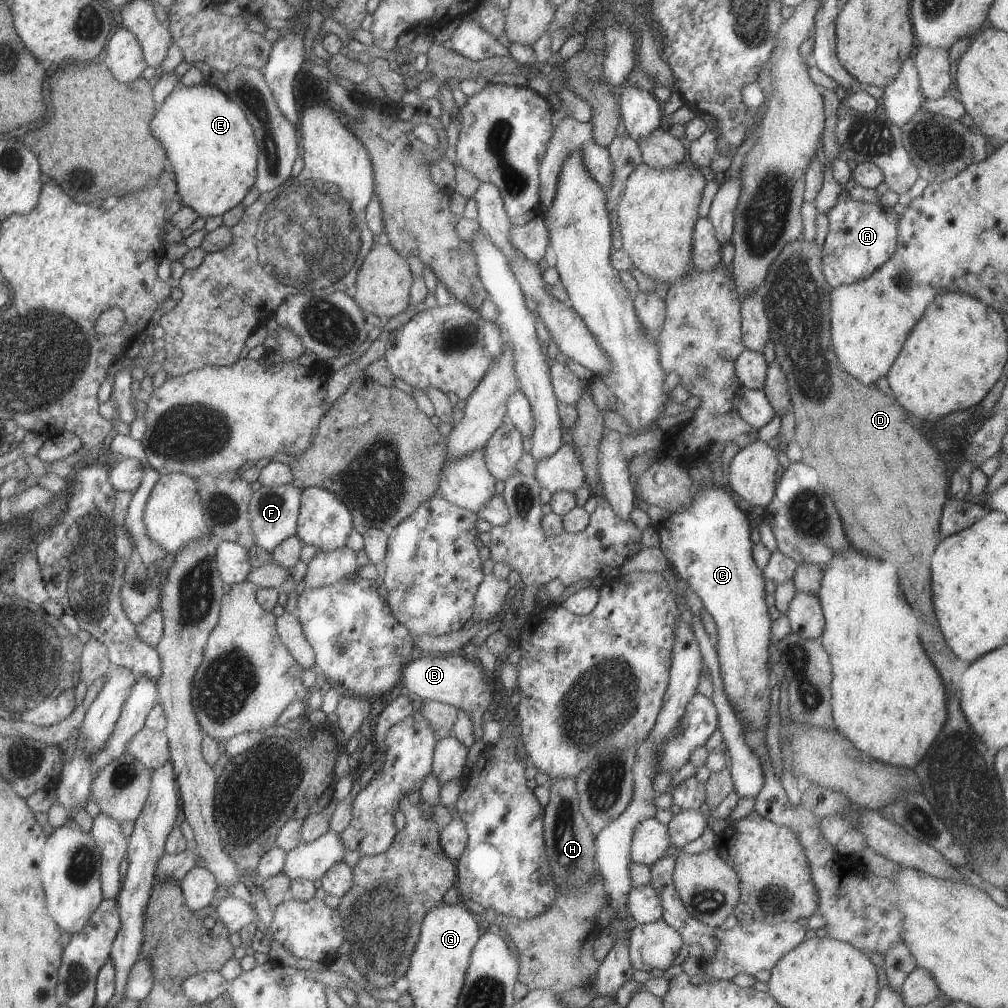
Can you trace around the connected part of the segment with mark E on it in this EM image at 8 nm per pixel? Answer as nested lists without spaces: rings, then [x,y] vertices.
[[[197,84],[197,86],[179,86],[177,90],[173,90],[161,104],[161,108],[156,110],[156,114],[150,121],[149,129],[153,134],[153,137],[161,144],[166,158],[173,167],[174,182],[176,185],[176,192],[181,205],[192,209],[199,217],[211,217],[221,216],[228,210],[235,207],[243,200],[243,197],[253,187],[253,182],[256,178],[256,161],[258,156],[257,144],[253,134],[253,128],[249,125],[249,122],[245,119],[245,114],[241,111],[241,108],[237,104],[234,104],[226,94],[223,94],[217,88],[213,86],[207,86],[207,84]]]

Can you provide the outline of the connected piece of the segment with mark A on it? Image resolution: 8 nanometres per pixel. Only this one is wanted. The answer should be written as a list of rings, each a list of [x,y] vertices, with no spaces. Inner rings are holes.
[[[843,189],[835,200],[835,206],[829,208],[825,215],[829,230],[821,250],[821,274],[831,288],[869,278],[896,250],[899,217],[892,208],[886,209],[879,204],[861,204]]]

